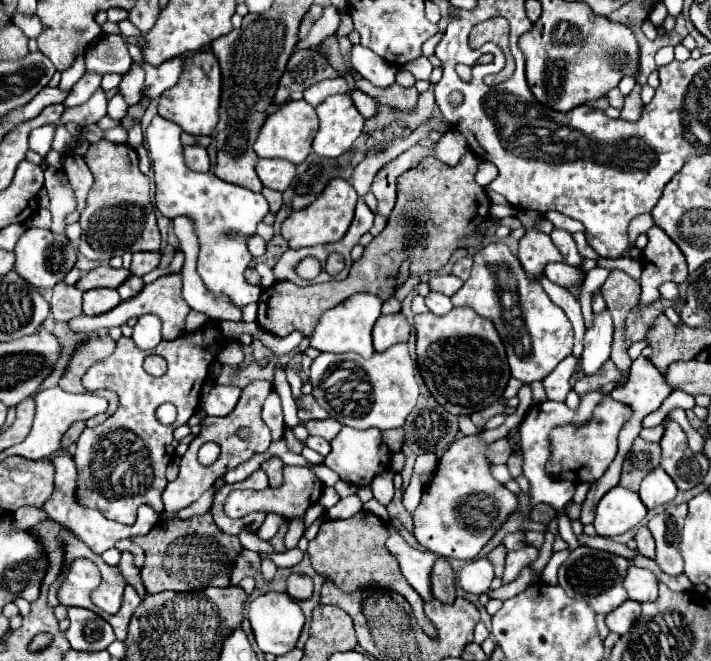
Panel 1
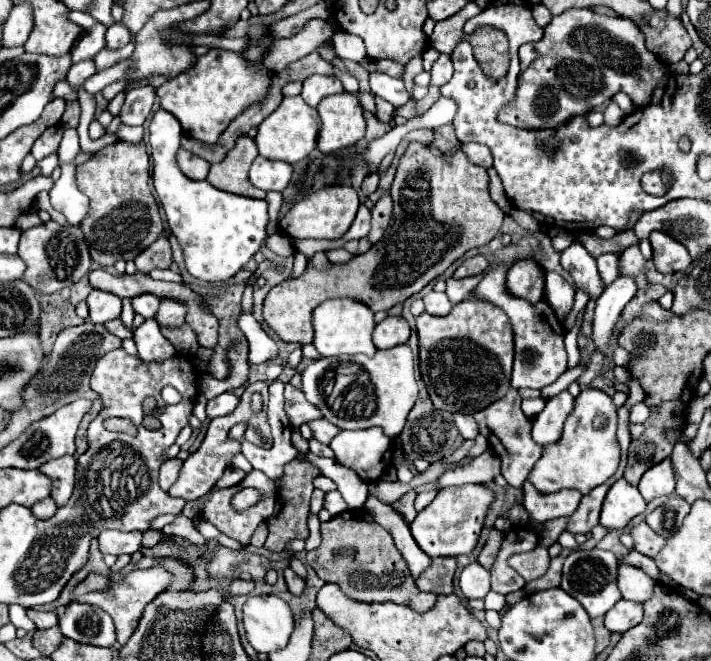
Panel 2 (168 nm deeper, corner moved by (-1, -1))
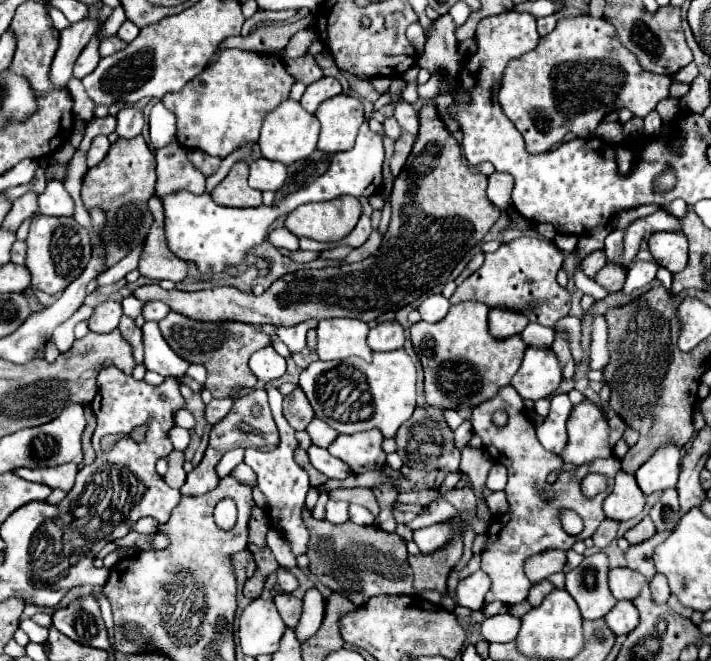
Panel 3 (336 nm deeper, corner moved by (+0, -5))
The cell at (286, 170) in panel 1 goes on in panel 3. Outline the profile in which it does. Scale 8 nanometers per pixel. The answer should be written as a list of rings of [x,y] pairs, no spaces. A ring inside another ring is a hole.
[[[259,158],[249,164],[249,186],[255,190],[279,190],[287,178],[287,168],[279,162]]]

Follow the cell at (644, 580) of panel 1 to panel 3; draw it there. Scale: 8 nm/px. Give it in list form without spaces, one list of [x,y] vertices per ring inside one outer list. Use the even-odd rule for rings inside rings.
[[[613,568],[609,570],[609,590],[617,600],[635,600],[645,584],[645,576],[631,568]]]

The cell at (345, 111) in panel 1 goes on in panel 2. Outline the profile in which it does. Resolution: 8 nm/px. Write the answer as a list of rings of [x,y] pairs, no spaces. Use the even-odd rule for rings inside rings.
[[[342,92],[326,96],[318,104],[322,128],[318,134],[318,150],[332,154],[336,150],[354,146],[366,134],[366,120],[362,116],[360,102],[354,94]]]

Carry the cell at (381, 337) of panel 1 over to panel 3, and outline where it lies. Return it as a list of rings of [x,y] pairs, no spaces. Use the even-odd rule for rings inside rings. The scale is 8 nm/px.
[[[383,322],[369,330],[367,346],[371,350],[387,352],[387,350],[399,350],[405,344],[405,330],[399,322]]]

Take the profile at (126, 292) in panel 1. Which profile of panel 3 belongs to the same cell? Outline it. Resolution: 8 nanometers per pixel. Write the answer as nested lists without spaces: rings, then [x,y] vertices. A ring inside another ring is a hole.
[[[147,302],[143,308],[145,320],[155,320],[155,322],[163,320],[169,312],[171,312],[171,308],[165,302]]]

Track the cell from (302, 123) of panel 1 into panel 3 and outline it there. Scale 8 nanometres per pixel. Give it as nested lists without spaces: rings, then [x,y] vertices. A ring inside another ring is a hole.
[[[285,100],[279,104],[275,110],[271,110],[261,126],[261,138],[259,138],[259,148],[267,160],[277,160],[285,166],[307,158],[315,148],[317,148],[317,136],[319,136],[319,120],[303,110],[299,102]]]

